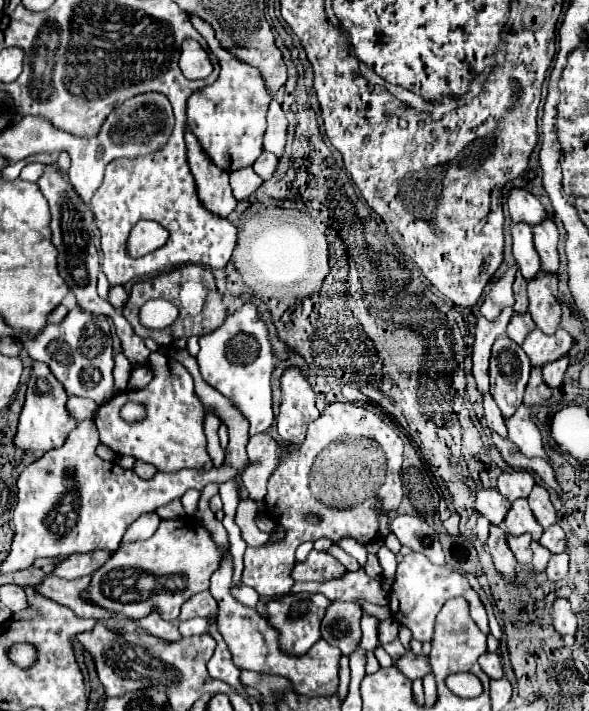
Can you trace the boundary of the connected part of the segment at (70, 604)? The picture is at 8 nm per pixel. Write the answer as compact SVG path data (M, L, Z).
M47 576L37 586L37 594L55 600L61 606L71 608L77 616L95 618L95 620L115 618L117 616L115 612L107 612L97 604L91 604L91 600L83 600L83 592L87 590L87 584L91 584L91 576L83 576L77 580L59 580L55 576Z

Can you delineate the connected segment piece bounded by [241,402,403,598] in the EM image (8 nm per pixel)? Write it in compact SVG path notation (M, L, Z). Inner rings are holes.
M333 402L327 404L321 416L309 424L307 436L303 444L297 450L291 450L289 456L285 456L279 464L279 468L269 478L265 506L267 516L285 528L285 536L277 542L265 542L255 548L245 550L245 570L241 580L255 588L259 596L273 598L273 596L285 596L291 592L291 586L295 580L291 578L291 568L295 566L295 550L299 544L317 538L329 538L331 542L339 542L345 536L355 538L359 544L369 544L371 540L379 538L379 518L381 512L389 514L399 508L403 498L403 486L401 486L401 462L403 462L403 442L397 434L397 430L385 420L383 414L355 406L349 402ZM309 516L315 516L319 522L309 524Z

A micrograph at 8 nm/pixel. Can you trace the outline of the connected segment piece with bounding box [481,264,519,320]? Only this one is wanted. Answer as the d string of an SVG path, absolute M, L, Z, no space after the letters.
M517 264L511 266L505 274L501 274L497 278L497 282L493 282L489 294L485 296L483 304L481 304L481 314L487 318L487 320L495 320L499 316L499 312L505 308L505 306L513 306L513 282L515 282L515 274L517 274Z

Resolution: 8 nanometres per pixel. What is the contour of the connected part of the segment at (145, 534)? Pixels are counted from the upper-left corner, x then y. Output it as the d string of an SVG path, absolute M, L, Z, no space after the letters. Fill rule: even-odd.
M153 512L153 514L143 514L143 516L139 516L139 520L135 520L135 522L127 528L123 540L125 540L125 542L147 540L147 538L151 538L151 536L155 534L159 522L161 522L161 520L159 520L159 516L157 516L155 512Z

